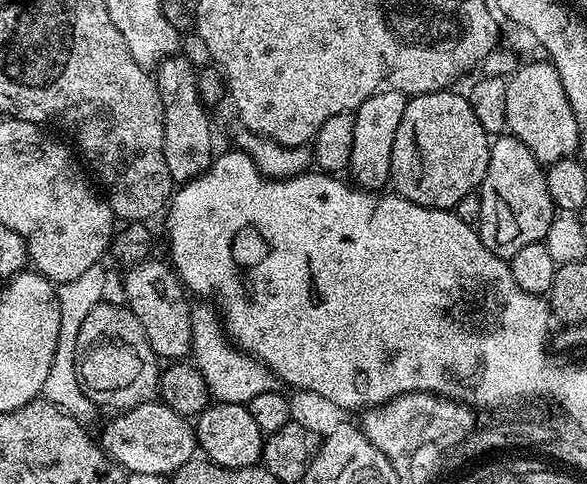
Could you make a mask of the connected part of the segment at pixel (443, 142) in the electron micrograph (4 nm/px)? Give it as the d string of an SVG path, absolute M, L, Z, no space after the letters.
M459 90L410 97L405 114L401 114L401 126L397 126L397 138L393 138L390 187L398 195L422 208L455 210L464 198L482 185L489 170L492 137L481 126L481 122L477 122L477 114L473 114L470 99L464 93L462 96L455 91Z

